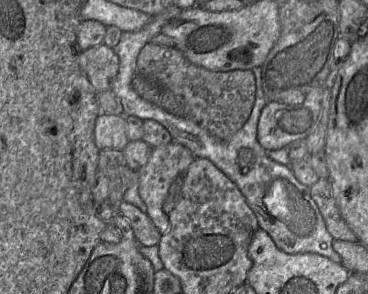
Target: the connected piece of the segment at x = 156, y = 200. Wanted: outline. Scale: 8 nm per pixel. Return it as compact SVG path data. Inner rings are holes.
M171 141L165 145L152 148L148 161L138 170L139 195L146 204L146 214L161 234L166 233L169 228L168 215L163 211L163 203L169 187L176 177L184 175L194 159L194 155L188 148L180 143Z

